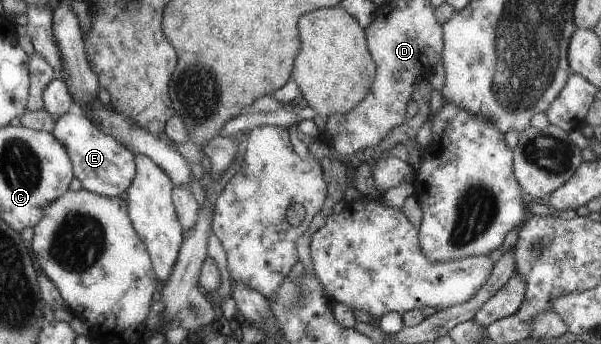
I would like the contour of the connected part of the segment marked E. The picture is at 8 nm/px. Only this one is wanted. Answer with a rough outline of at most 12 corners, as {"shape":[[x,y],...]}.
{"shape":[[74,110],[50,133],[82,189],[127,190],[134,155]]}

